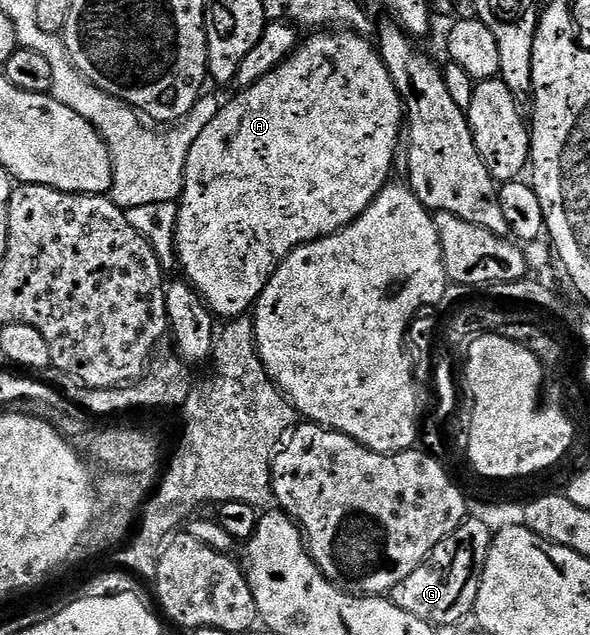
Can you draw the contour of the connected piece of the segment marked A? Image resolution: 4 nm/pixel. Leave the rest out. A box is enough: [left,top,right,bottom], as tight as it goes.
[176,29,406,320]

